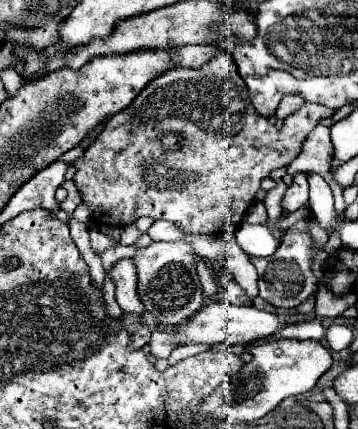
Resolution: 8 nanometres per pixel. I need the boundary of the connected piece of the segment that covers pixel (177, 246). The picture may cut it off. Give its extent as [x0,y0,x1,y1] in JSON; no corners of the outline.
[133,241,203,325]

